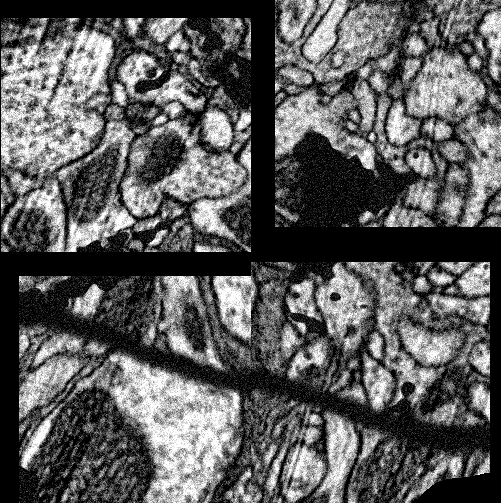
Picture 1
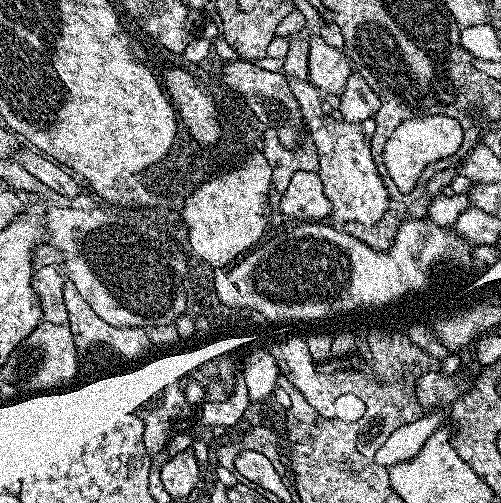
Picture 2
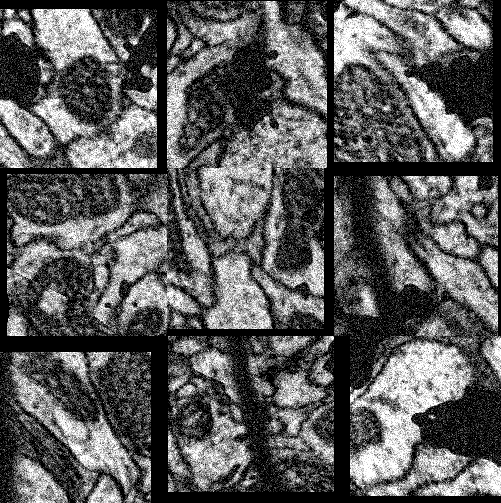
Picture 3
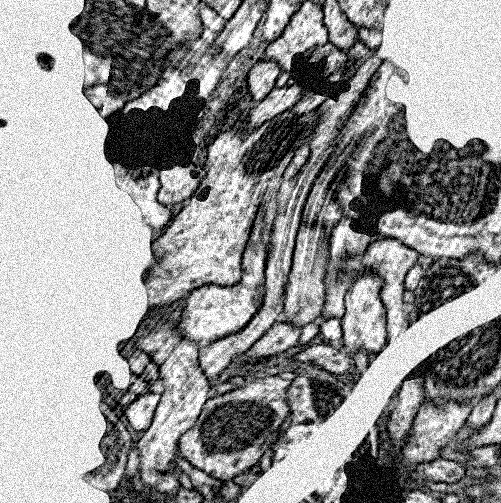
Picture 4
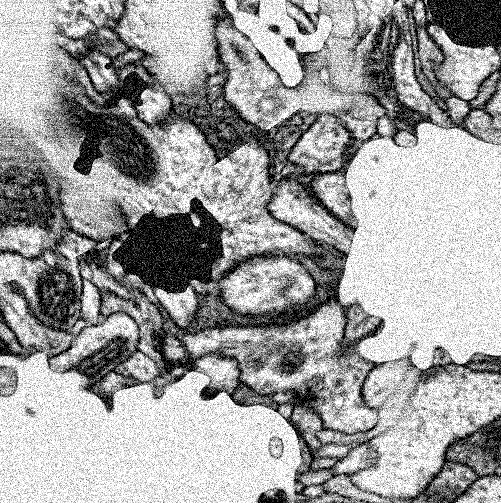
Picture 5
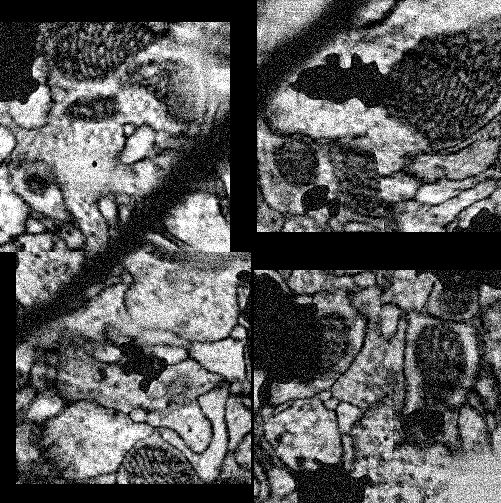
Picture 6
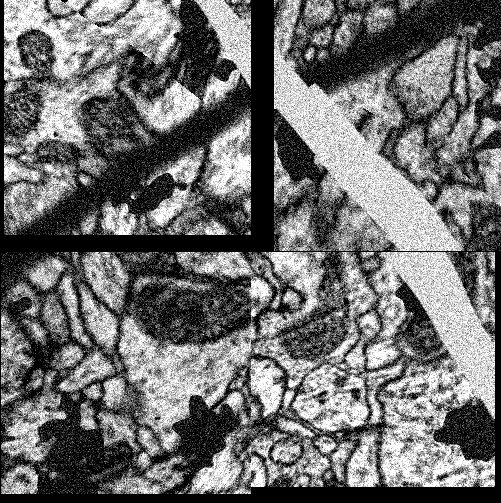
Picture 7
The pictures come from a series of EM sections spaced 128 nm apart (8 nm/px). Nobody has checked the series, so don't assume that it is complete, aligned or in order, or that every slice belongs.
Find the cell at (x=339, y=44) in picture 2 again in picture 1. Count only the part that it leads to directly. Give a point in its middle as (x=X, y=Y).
(x=379, y=383)

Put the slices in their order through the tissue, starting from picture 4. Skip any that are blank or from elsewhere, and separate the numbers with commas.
4, 3, 5, 7, 6, 1, 2

